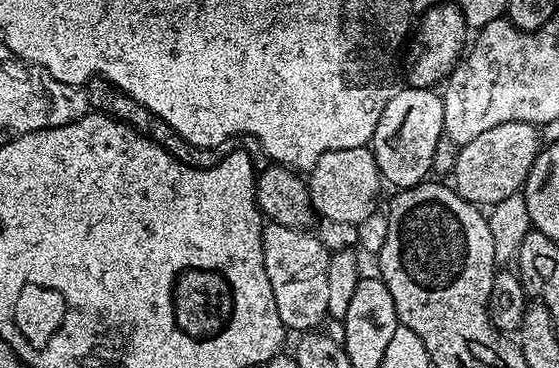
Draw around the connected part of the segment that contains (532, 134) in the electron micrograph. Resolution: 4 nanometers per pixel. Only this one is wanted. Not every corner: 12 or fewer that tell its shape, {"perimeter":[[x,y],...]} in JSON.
{"perimeter":[[512,121],[460,146],[452,188],[478,207],[522,192],[542,130]]}

